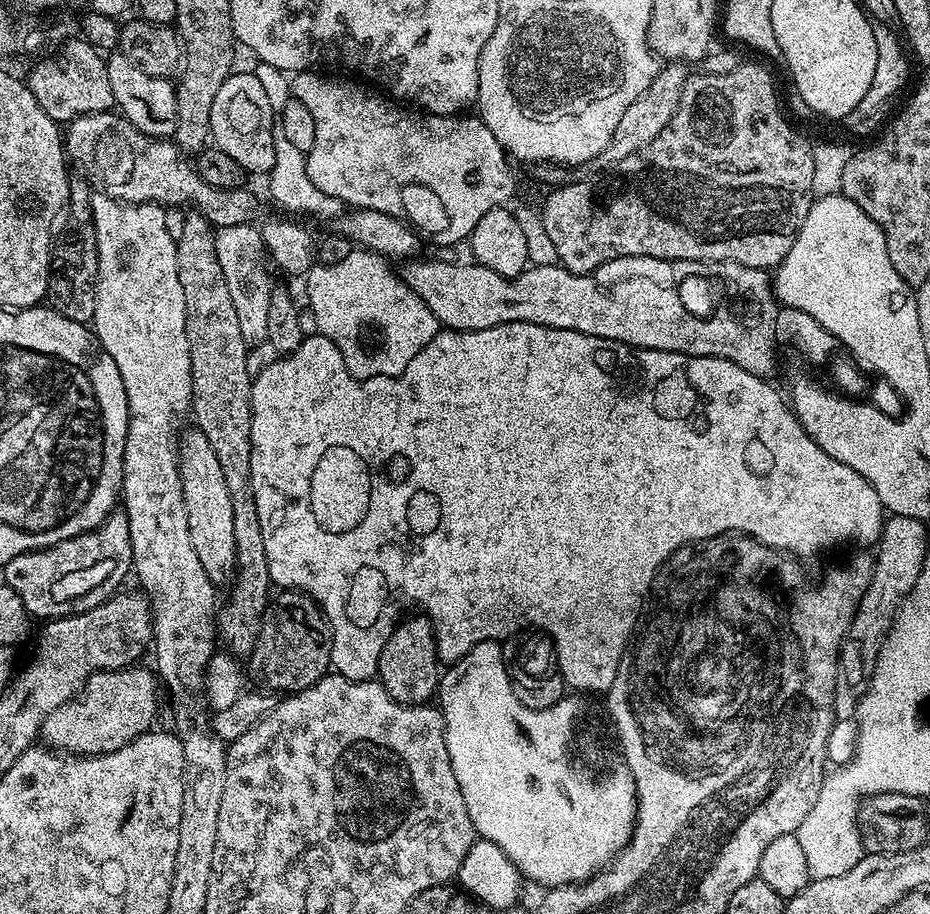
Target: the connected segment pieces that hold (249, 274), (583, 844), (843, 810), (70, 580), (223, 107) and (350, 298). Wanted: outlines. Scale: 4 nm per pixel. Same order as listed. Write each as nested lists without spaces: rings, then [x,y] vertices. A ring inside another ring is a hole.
[[[251,223],[221,228],[216,233],[216,249],[222,274],[226,278],[226,287],[230,289],[230,298],[234,301],[234,311],[238,314],[238,326],[242,326],[245,340],[263,341],[274,281],[268,277],[269,265],[266,263],[266,249],[264,239],[260,237],[260,228]]]
[[[484,640],[481,644],[474,645],[465,656],[461,656],[459,660],[455,661],[449,667],[452,668],[449,672],[447,669],[441,675],[438,707],[444,713],[444,737],[446,738],[446,750],[450,754],[450,766],[454,766],[454,778],[458,778],[462,798],[466,798],[466,810],[470,814],[470,822],[476,828],[477,837],[489,840],[494,846],[501,848],[506,854],[506,858],[510,858],[510,862],[519,870],[525,881],[533,880],[536,884],[545,884],[543,887],[548,890],[583,884],[585,880],[592,879],[605,866],[611,865],[632,839],[632,833],[636,828],[636,783],[632,778],[632,771],[627,768],[612,772],[612,777],[604,780],[604,784],[586,786],[582,789],[581,794],[574,782],[574,777],[568,772],[568,764],[564,764],[564,743],[568,741],[569,726],[569,714],[564,699],[557,699],[548,707],[538,709],[529,708],[528,705],[523,704],[512,691],[510,672],[506,667],[506,660],[504,664],[503,658],[500,657],[500,646],[499,643]]]
[[[821,791],[818,802],[812,804],[810,814],[796,831],[798,842],[802,842],[802,850],[806,854],[806,866],[810,866],[813,874],[837,876],[850,866],[860,861],[865,855],[864,841],[858,827],[858,803],[848,792]]]
[[[124,510],[113,511],[99,526],[91,532],[83,532],[77,536],[71,536],[65,540],[59,540],[57,544],[49,544],[47,548],[37,548],[30,552],[23,552],[20,556],[10,558],[8,564],[3,565],[3,583],[7,584],[22,598],[24,607],[29,613],[48,612],[55,604],[68,604],[79,596],[95,590],[99,584],[104,584],[119,568],[124,568],[133,563],[132,542],[130,540],[130,526],[128,514]]]
[[[233,71],[222,82],[222,86],[218,86],[218,94],[214,94],[214,102],[210,106],[210,137],[211,143],[215,147],[226,150],[226,154],[230,154],[230,158],[234,158],[234,162],[238,162],[238,166],[242,166],[245,173],[262,172],[268,174],[274,162],[274,146],[272,145],[274,135],[274,104],[272,108],[272,100],[268,97],[268,88],[255,76],[252,72]]]
[[[354,250],[334,265],[317,263],[306,277],[307,307],[316,319],[316,332],[338,346],[350,374],[357,380],[375,376],[400,376],[406,366],[410,366],[414,354],[422,351],[438,331],[436,315],[428,309],[426,302],[422,302],[422,298],[418,298],[410,285],[405,284],[397,273],[396,276],[392,273],[388,264],[391,263],[379,252]]]

